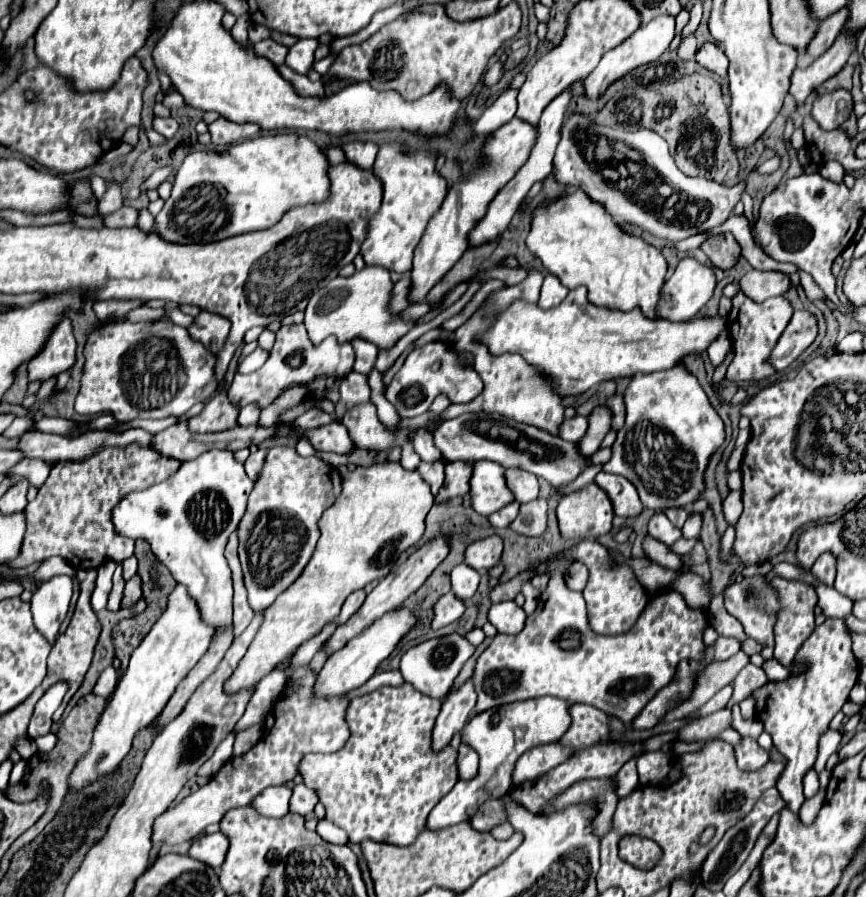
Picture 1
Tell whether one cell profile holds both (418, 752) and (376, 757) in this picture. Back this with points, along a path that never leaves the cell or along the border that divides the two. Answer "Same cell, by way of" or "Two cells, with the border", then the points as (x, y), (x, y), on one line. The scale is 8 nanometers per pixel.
Same cell, by way of (390, 779)

